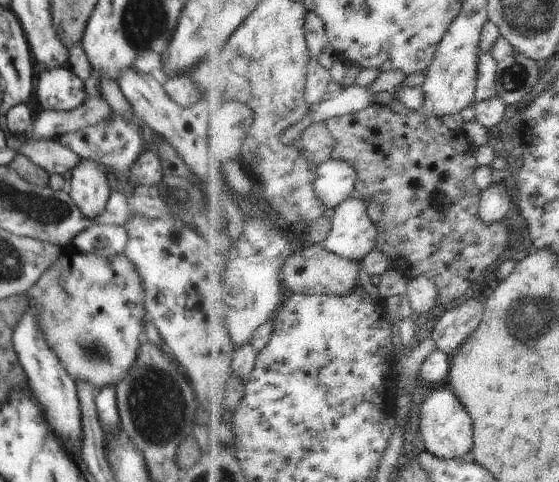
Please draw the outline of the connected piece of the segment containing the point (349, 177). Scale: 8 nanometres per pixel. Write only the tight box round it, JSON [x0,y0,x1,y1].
[317,158,359,213]

